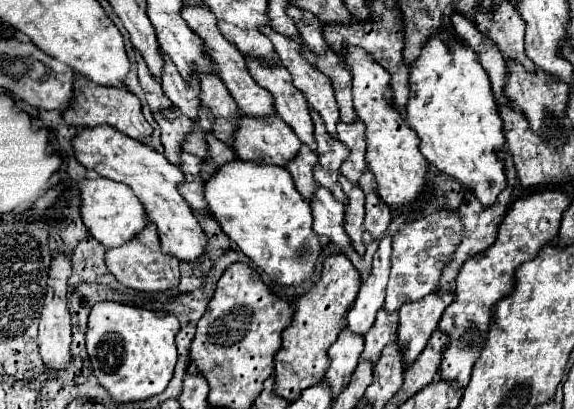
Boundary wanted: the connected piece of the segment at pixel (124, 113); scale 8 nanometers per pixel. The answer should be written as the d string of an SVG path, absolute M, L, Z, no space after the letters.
M77 75L75 77L75 97L71 107L63 111L63 119L67 125L73 125L77 129L87 129L87 127L97 127L101 123L107 123L115 127L117 131L123 131L125 135L137 139L137 141L149 141L153 129L145 121L141 113L141 103L139 99L129 92L126 87L105 87L95 85L89 79Z

